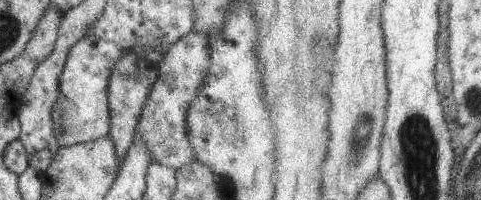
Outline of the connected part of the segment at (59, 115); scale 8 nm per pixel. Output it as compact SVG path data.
M93 35L81 37L69 49L63 70L57 77L57 101L51 105L51 129L59 148L108 135L107 79L111 67L122 54L124 51L117 45Z

